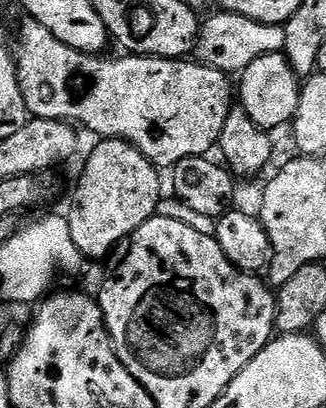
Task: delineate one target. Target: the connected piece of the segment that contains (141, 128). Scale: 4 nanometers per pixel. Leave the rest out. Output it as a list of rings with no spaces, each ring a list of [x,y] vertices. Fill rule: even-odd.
[[[26,17],[23,20],[22,28],[16,31],[18,80],[20,81],[20,93],[24,93],[24,105],[30,111],[33,118],[55,119],[56,121],[73,123],[79,128],[87,127],[92,134],[98,135],[94,137],[101,137],[102,139],[123,139],[126,143],[130,143],[138,149],[144,157],[148,157],[151,163],[159,169],[165,169],[165,167],[166,169],[173,168],[175,163],[185,159],[209,156],[211,154],[210,150],[215,150],[218,147],[220,133],[224,133],[224,121],[228,121],[228,113],[236,103],[236,87],[227,72],[205,67],[202,63],[187,61],[186,59],[160,59],[152,55],[131,55],[129,53],[123,54],[121,56],[123,59],[106,59],[107,57],[102,55],[89,55],[83,51],[72,49],[60,41],[56,41],[56,37],[52,37],[52,33],[48,33],[48,29],[44,29],[44,25],[40,25],[35,19]]]

